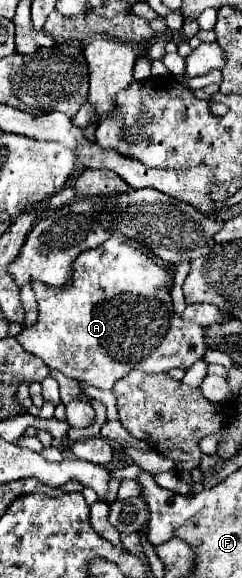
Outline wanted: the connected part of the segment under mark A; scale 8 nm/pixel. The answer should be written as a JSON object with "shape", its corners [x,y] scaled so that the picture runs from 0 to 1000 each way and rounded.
{"shape":[[[463,408],[421,426],[355,433],[314,446],[306,488],[289,495],[190,495],[182,488],[132,488],[165,547],[149,564],[91,571],[66,588],[107,609],[182,623],[207,637],[248,640],[281,654],[347,657],[355,664],[421,675],[471,671],[479,657],[512,654],[545,640],[777,640],[851,609],[843,578],[835,564],[769,557],[719,540],[702,495],[686,495],[686,488],[694,471],[645,453],[636,439],[504,408]]]}

